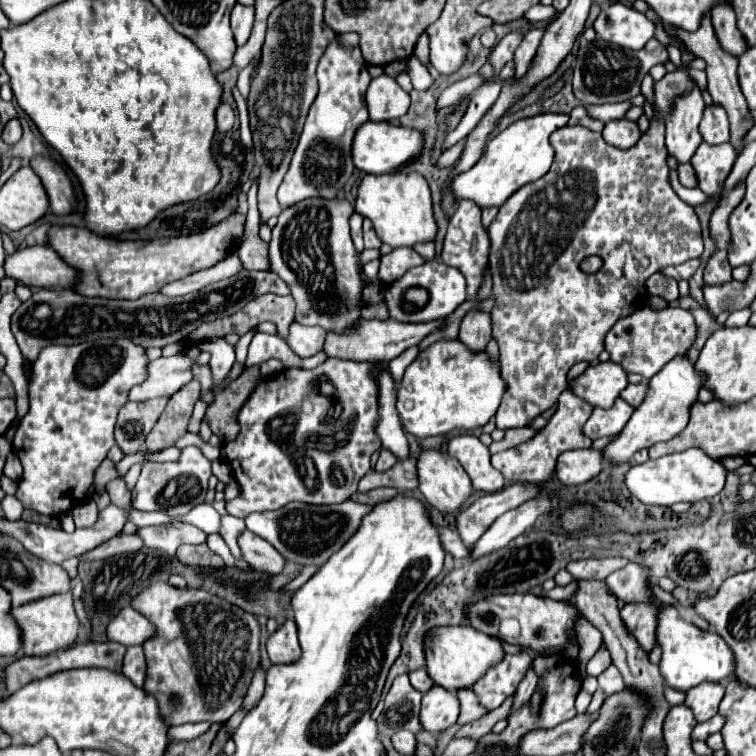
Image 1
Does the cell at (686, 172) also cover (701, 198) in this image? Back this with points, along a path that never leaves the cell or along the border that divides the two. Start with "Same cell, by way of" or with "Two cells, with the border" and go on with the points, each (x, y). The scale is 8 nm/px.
Two cells, with the border (677, 171), (680, 183), (684, 185), (684, 187), (696, 188), (697, 186)

